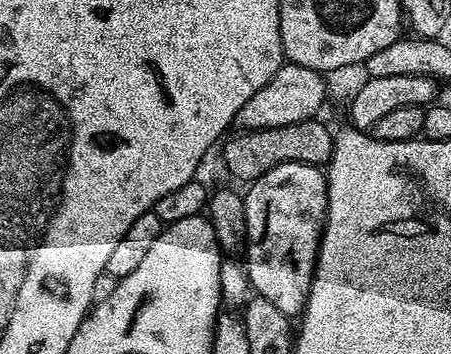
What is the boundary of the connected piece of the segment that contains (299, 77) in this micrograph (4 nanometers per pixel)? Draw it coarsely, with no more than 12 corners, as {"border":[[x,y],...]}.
{"border":[[284,62],[241,105],[235,123],[260,131],[314,119],[326,78]]}

